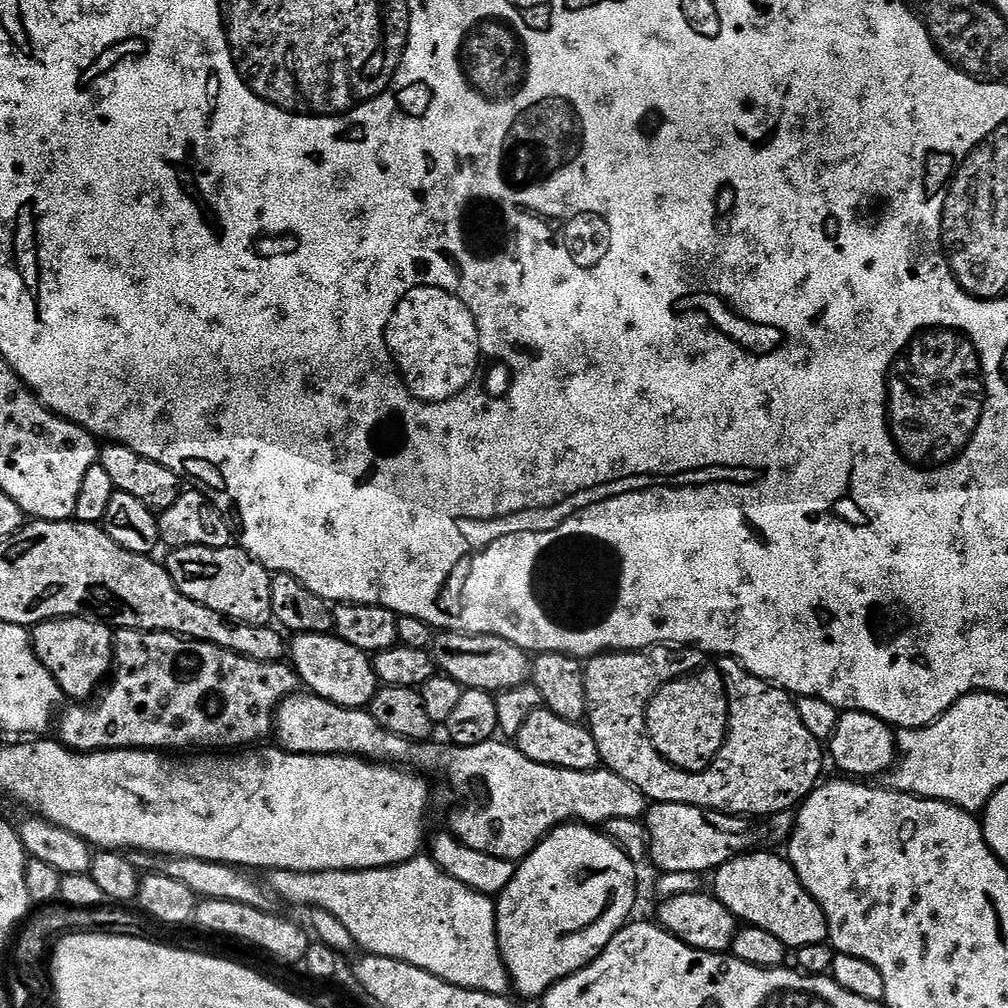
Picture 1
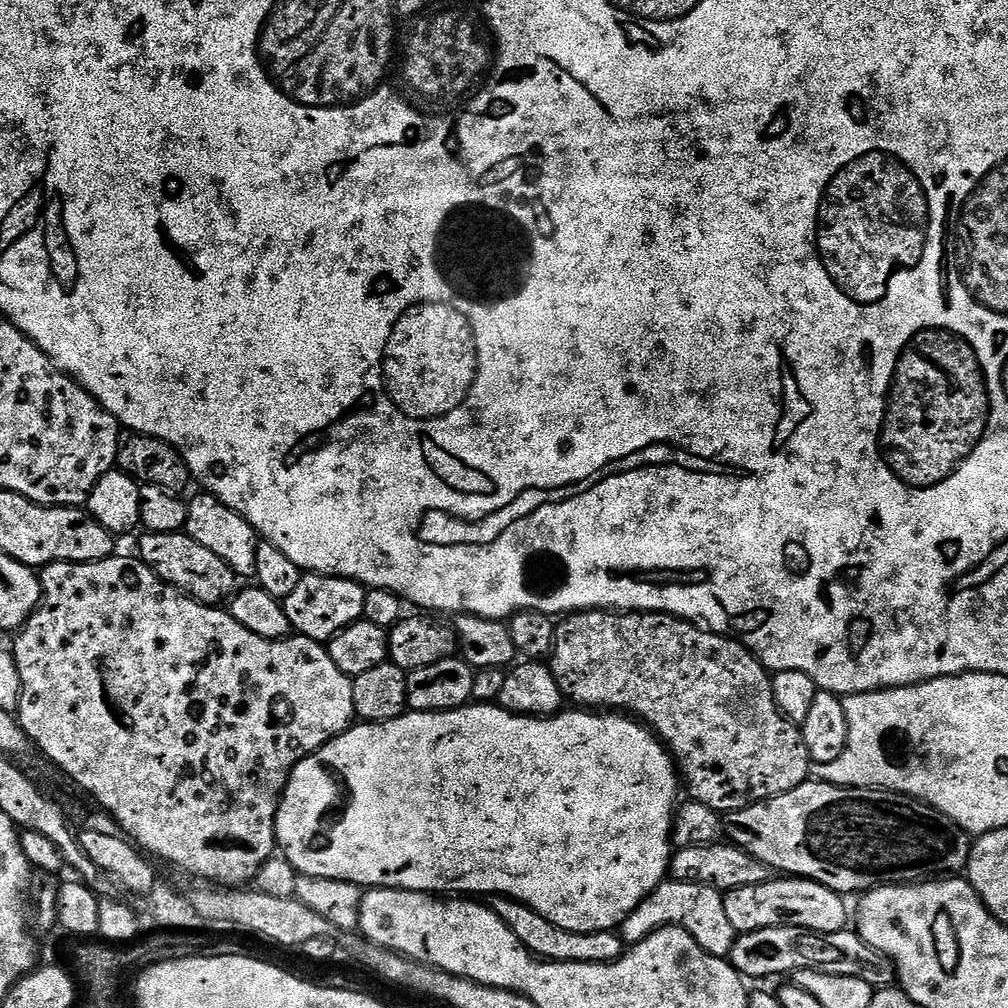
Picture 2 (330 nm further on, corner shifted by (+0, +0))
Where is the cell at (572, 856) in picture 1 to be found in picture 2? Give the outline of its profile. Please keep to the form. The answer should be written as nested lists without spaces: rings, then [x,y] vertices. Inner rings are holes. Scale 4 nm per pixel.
[[[469,703],[463,708],[455,708],[449,712],[414,712],[407,711],[404,715],[387,720],[384,724],[357,723],[330,742],[326,742],[314,754],[302,758],[294,766],[294,770],[288,779],[288,785],[284,788],[284,794],[280,797],[280,805],[276,811],[276,842],[283,859],[290,861],[301,876],[313,876],[318,879],[342,879],[354,883],[361,889],[369,888],[401,888],[407,892],[430,892],[433,894],[476,894],[472,892],[488,892],[487,894],[507,894],[513,900],[519,900],[521,904],[530,906],[542,918],[554,922],[567,932],[611,932],[619,929],[624,921],[636,907],[657,888],[664,883],[670,872],[674,841],[672,830],[674,827],[674,809],[677,807],[676,791],[681,791],[682,780],[678,775],[678,769],[672,755],[664,747],[659,736],[648,727],[647,724],[616,710],[561,710],[555,716],[518,716],[514,712],[507,712],[504,708],[491,704]]]

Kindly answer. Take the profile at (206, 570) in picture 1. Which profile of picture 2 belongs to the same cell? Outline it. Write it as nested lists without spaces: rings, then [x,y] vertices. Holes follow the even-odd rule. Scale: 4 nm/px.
[[[145,531],[143,535],[140,540],[140,552],[138,551],[139,559],[143,560],[147,568],[154,570],[157,578],[180,589],[184,595],[199,600],[201,604],[220,606],[237,591],[236,572],[230,570],[230,566],[226,566],[226,562],[222,562],[218,554],[206,550],[206,546],[198,546],[198,542],[194,542],[194,538],[190,538],[183,531]]]

